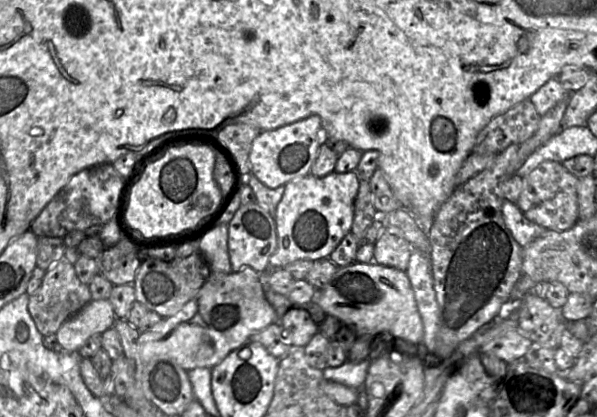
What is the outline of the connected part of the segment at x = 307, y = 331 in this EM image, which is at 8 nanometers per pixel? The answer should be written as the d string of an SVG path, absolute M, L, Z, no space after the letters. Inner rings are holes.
M293 305L280 320L281 339L291 347L305 347L318 333L316 323L304 306Z

